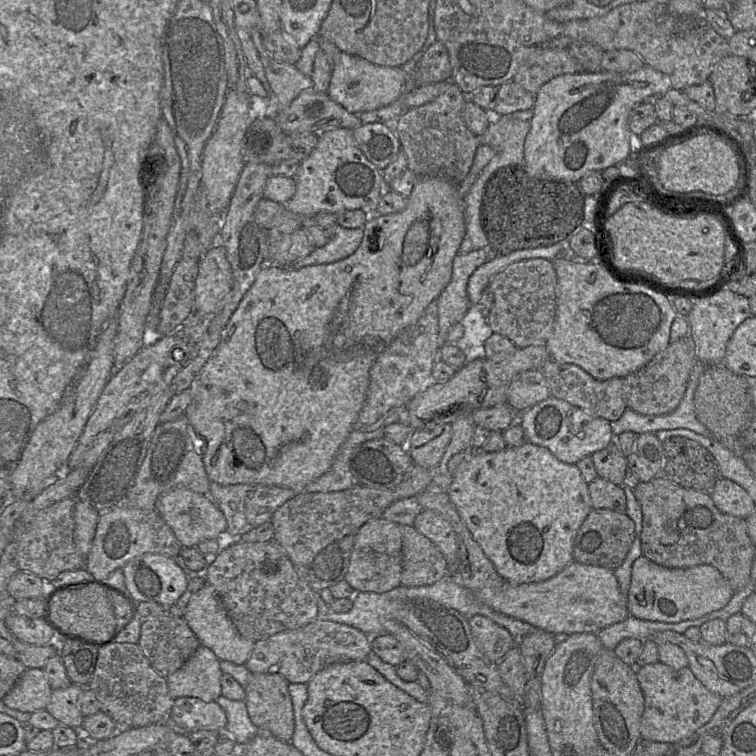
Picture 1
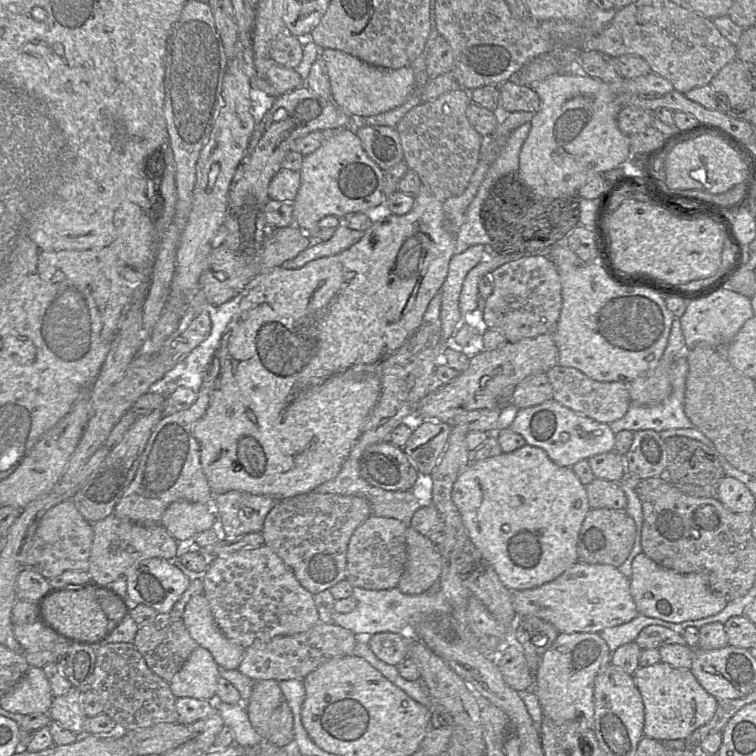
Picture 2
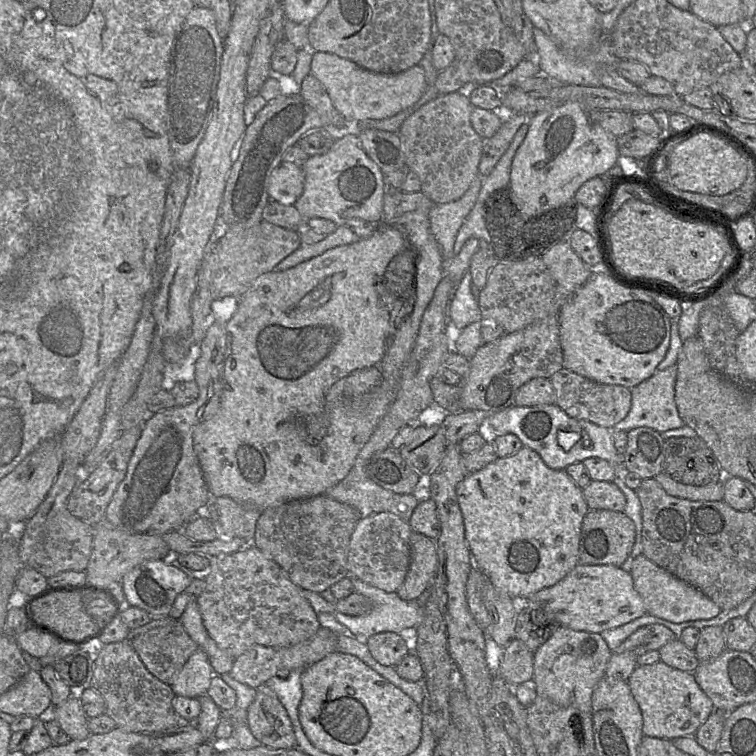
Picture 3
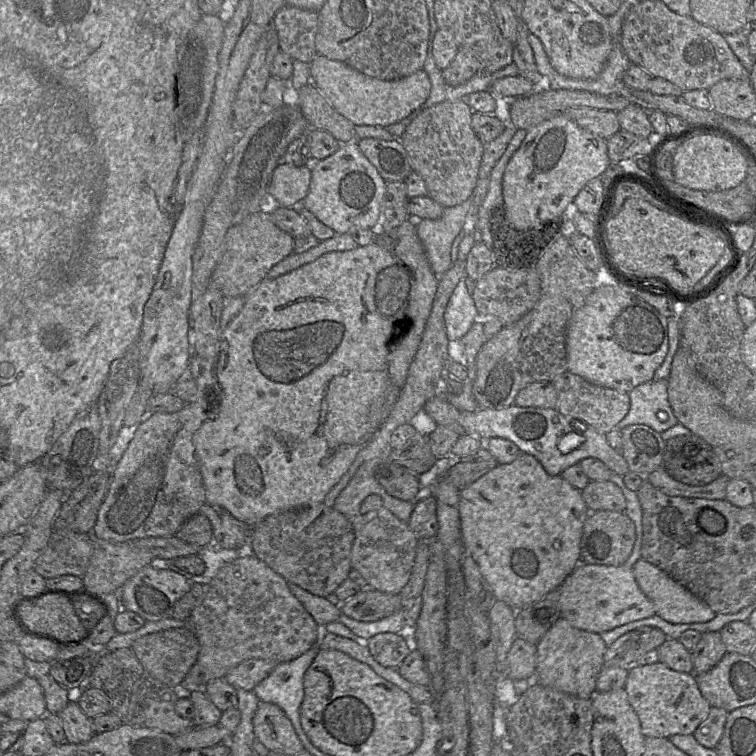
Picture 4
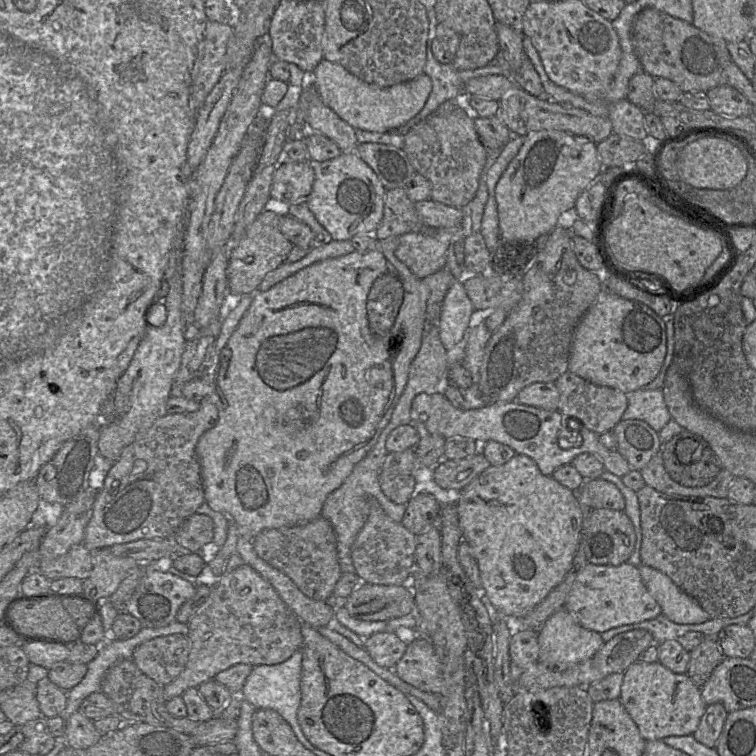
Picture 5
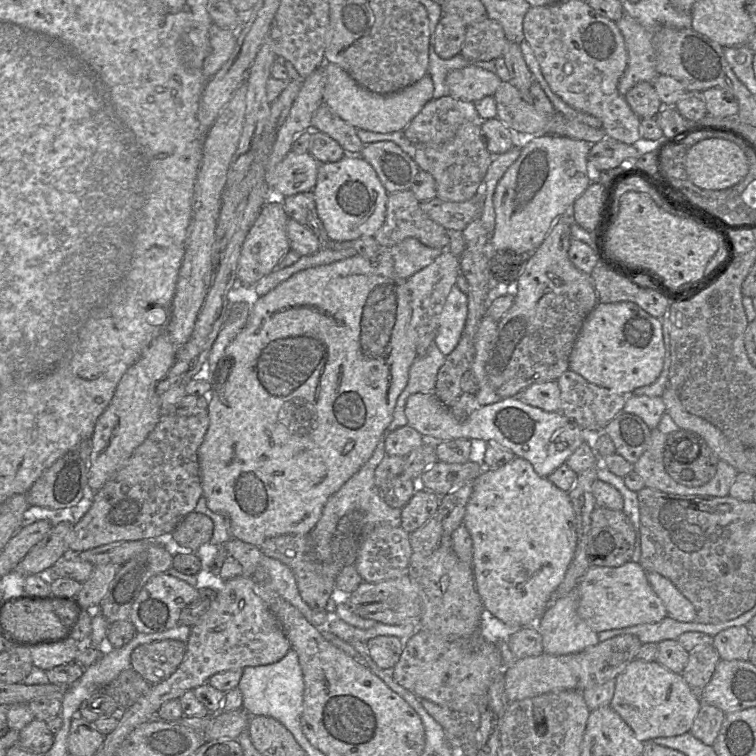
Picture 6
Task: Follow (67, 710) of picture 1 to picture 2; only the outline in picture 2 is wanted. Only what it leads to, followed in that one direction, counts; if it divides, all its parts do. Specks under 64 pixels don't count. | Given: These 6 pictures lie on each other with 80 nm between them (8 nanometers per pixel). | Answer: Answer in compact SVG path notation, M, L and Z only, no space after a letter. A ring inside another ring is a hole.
M72 687L66 694L52 697L52 703L51 703L48 715L51 718L51 720L57 721L64 728L70 730L71 732L79 736L82 736L84 734L91 734L91 733L86 733L87 716L84 714L83 709L82 709L82 690L78 688Z

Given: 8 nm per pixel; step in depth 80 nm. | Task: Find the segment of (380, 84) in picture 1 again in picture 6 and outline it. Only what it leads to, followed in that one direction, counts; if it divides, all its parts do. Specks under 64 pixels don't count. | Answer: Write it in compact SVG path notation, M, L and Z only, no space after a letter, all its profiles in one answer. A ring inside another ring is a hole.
M325 62L322 68L325 73L323 103L338 117L357 129L379 133L403 131L433 96L434 86L428 75L397 92L378 94L357 84L346 71L336 64Z

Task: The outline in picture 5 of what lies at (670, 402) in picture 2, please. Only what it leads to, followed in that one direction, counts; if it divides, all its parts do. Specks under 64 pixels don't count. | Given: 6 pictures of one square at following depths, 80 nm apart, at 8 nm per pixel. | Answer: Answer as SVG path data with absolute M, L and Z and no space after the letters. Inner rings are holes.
M640 388L626 395L628 405L622 419L643 420L656 432L659 432L671 420L662 389Z

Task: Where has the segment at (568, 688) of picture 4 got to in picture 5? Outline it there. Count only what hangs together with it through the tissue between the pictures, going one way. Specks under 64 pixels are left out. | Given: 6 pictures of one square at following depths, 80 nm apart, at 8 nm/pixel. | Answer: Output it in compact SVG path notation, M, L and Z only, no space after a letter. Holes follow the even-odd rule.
M563 607L553 613L538 631L539 661L551 668L565 669L591 658L604 643L600 633L582 626Z

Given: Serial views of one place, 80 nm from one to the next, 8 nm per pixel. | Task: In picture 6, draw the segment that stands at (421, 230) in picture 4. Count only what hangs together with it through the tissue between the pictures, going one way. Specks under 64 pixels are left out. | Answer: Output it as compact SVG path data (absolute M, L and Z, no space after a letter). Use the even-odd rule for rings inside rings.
M409 237L392 246L390 253L396 274L406 280L433 262L443 250L445 249L428 247L417 239Z

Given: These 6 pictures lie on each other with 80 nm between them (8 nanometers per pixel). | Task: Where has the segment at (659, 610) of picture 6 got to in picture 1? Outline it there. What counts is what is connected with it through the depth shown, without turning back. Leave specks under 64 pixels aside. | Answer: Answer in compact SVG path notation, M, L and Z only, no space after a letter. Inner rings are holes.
M577 561L541 582L519 585L504 582L500 587L484 587L473 592L492 609L552 634L598 633L630 615L628 597L621 593L614 571Z

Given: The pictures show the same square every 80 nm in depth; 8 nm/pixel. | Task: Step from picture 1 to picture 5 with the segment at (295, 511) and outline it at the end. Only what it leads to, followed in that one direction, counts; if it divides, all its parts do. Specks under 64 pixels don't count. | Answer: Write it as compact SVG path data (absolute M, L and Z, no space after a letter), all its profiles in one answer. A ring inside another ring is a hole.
M319 516L303 525L263 530L251 542L264 561L287 575L310 599L326 602L334 596L342 571L336 535L331 523L324 517Z

